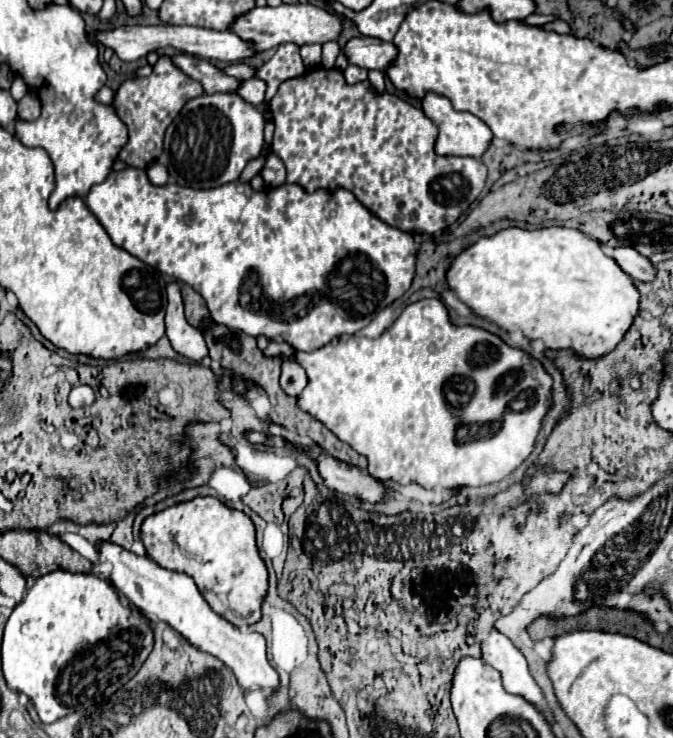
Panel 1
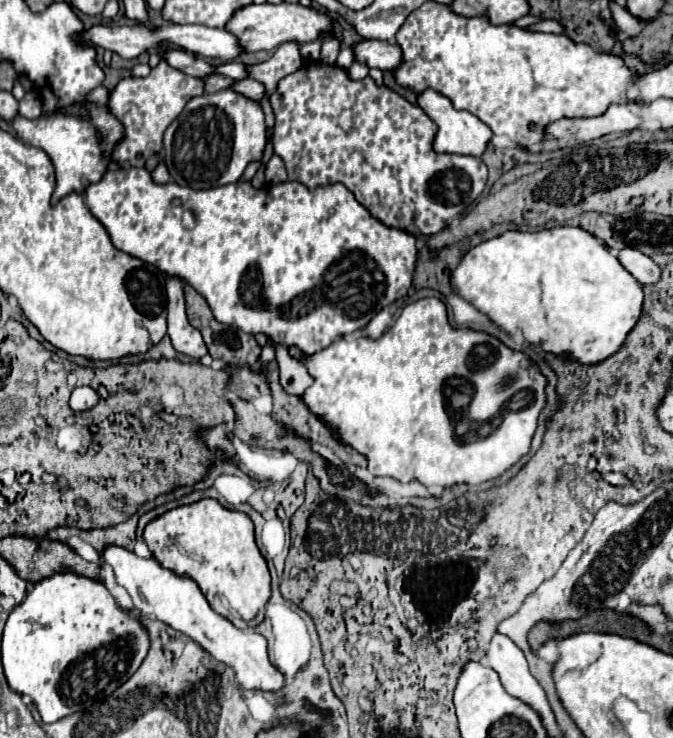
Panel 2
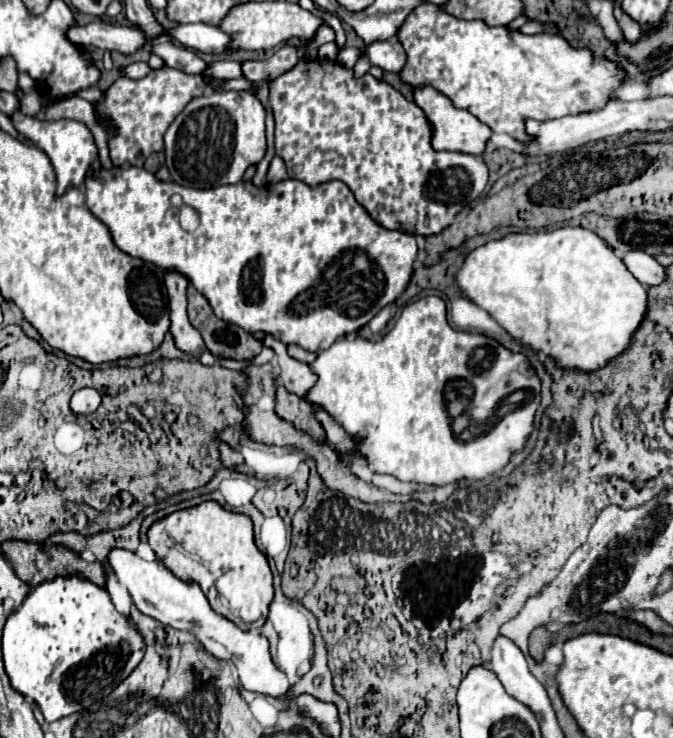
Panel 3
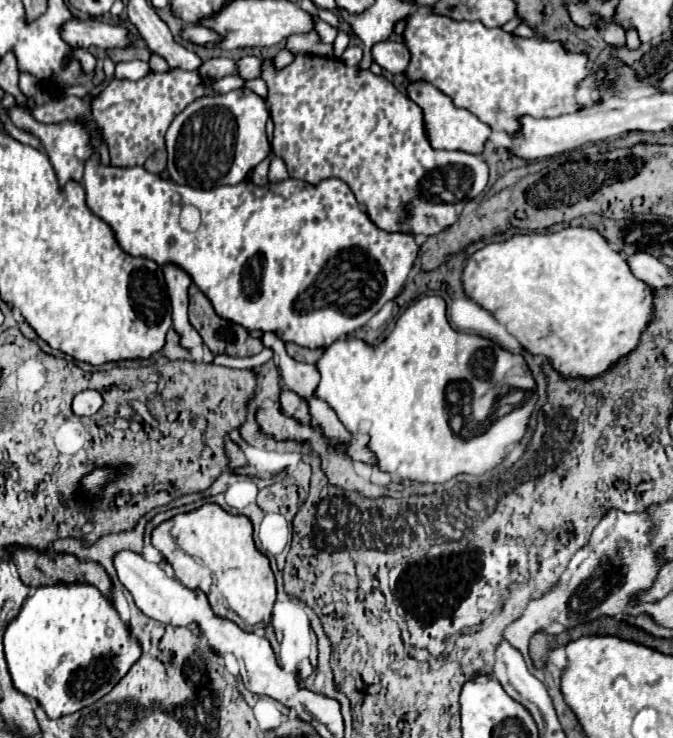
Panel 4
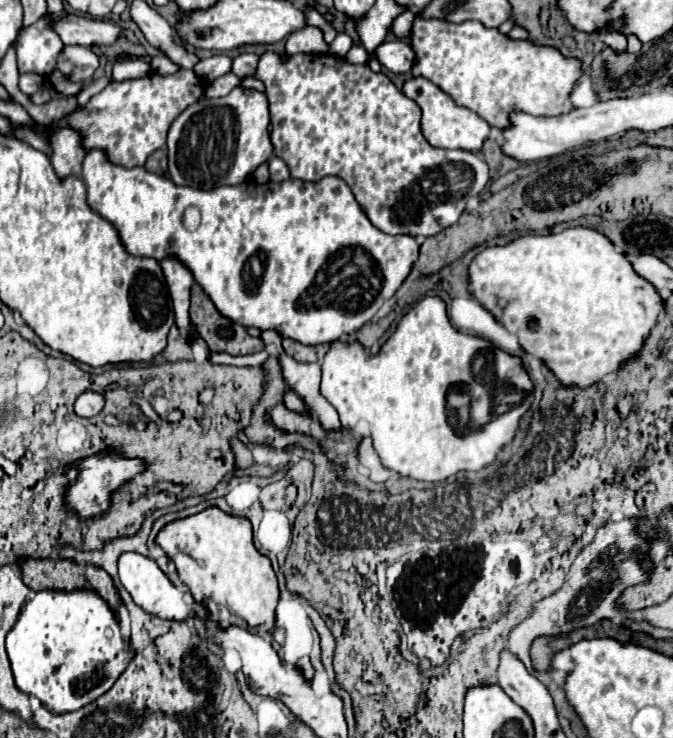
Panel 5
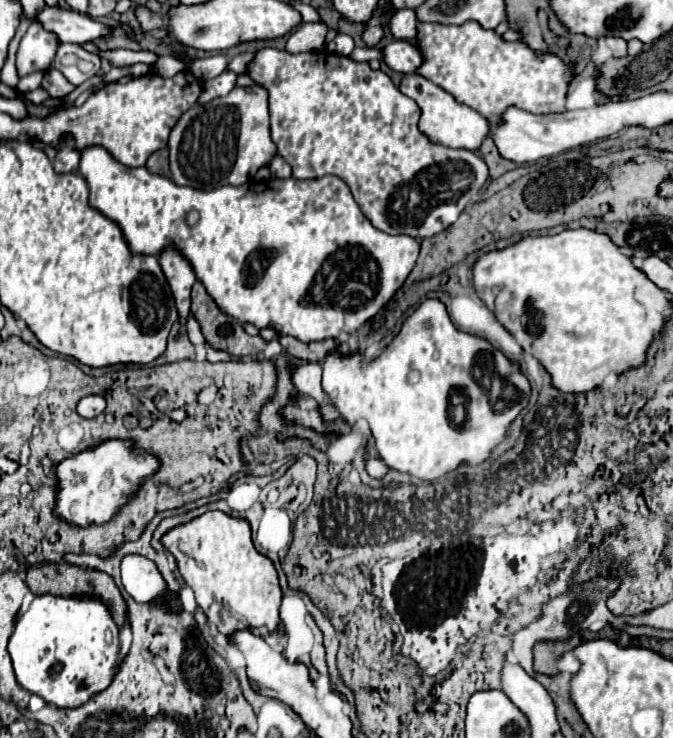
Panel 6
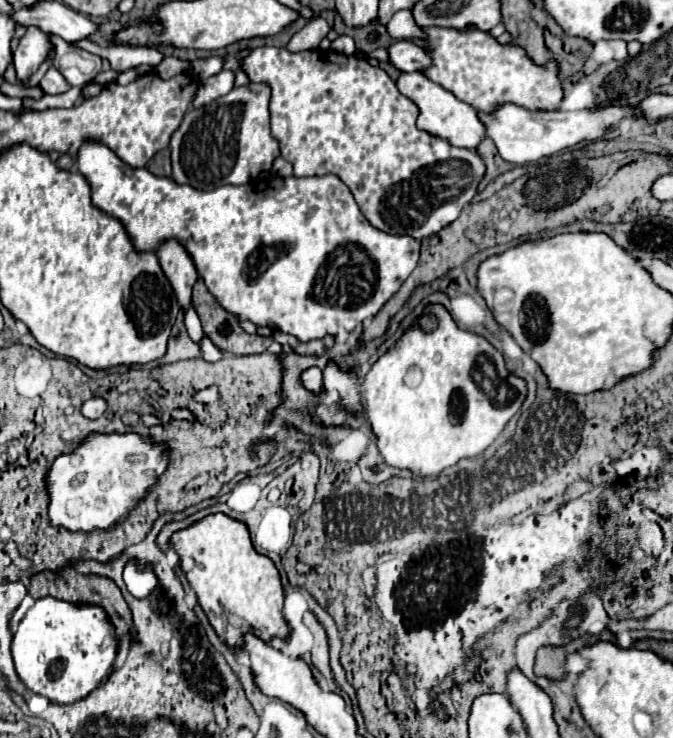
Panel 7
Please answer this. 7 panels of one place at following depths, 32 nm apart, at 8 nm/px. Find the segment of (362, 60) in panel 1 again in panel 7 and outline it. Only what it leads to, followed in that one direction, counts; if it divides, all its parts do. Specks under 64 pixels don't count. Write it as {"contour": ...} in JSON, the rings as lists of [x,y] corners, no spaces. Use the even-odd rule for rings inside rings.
{"contour":[[[398,40],[388,48],[390,64],[400,72],[420,72],[420,68],[428,68],[428,54],[422,46],[410,40]]]}

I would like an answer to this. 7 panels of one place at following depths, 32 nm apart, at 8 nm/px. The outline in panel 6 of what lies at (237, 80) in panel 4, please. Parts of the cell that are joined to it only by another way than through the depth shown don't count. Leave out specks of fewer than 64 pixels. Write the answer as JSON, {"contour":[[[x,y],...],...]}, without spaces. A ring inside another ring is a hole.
{"contour":[[[224,72],[208,82],[204,82],[204,92],[200,94],[200,100],[204,104],[204,100],[212,100],[212,98],[218,98],[218,96],[226,96],[234,86],[236,86],[236,74],[234,72]]]}

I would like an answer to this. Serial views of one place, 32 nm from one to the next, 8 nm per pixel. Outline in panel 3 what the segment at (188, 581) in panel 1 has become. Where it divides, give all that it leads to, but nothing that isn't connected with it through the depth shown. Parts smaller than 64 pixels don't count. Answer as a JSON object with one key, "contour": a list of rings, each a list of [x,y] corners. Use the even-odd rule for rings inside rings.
{"contour":[[[122,548],[110,550],[108,564],[112,566],[118,582],[128,588],[128,592],[134,600],[134,606],[142,614],[146,614],[162,624],[168,624],[176,630],[190,632],[218,660],[232,660],[238,668],[238,680],[246,690],[270,694],[270,696],[280,696],[280,694],[288,692],[290,682],[288,682],[286,674],[280,672],[272,664],[268,640],[262,634],[244,632],[234,622],[216,614],[210,608],[210,604],[198,584],[180,580],[168,568],[164,568],[160,562],[146,562],[146,560],[138,558],[134,552],[122,550]]]}

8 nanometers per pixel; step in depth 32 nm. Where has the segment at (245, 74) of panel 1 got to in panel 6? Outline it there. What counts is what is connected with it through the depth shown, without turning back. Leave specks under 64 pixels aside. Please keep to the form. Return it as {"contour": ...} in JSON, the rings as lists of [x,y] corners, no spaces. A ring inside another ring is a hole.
{"contour":[[[216,54],[204,60],[194,60],[190,70],[198,80],[210,80],[228,70],[228,58],[224,54]]]}

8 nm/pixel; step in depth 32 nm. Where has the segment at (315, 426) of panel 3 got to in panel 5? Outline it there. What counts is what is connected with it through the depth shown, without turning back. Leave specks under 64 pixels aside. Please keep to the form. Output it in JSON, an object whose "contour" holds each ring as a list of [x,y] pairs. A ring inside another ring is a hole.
{"contour":[[[284,392],[284,406],[290,408],[290,410],[294,410],[294,412],[300,412],[300,414],[306,412],[304,400],[298,394],[294,394],[294,392]]]}

